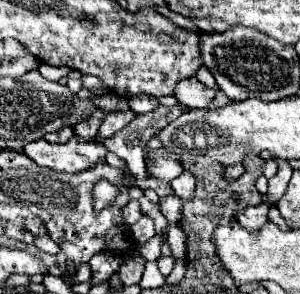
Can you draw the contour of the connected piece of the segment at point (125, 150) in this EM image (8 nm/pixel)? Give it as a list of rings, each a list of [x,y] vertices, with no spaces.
[[[158,106],[154,112],[136,116],[114,138],[106,140],[104,146],[110,152],[118,154],[126,162],[126,168],[138,180],[145,180],[148,178],[148,175],[146,170],[144,170],[144,148],[146,148],[148,140],[154,134],[158,134],[166,124],[174,122],[180,114],[182,114],[182,110],[178,106],[174,106],[174,108]]]

